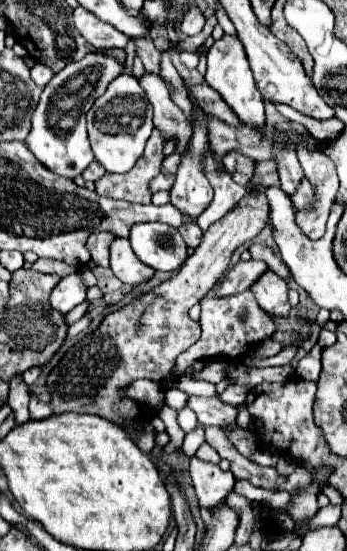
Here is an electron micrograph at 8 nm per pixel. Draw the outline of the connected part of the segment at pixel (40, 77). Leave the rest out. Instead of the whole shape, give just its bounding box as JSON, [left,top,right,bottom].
[31,63,51,87]

